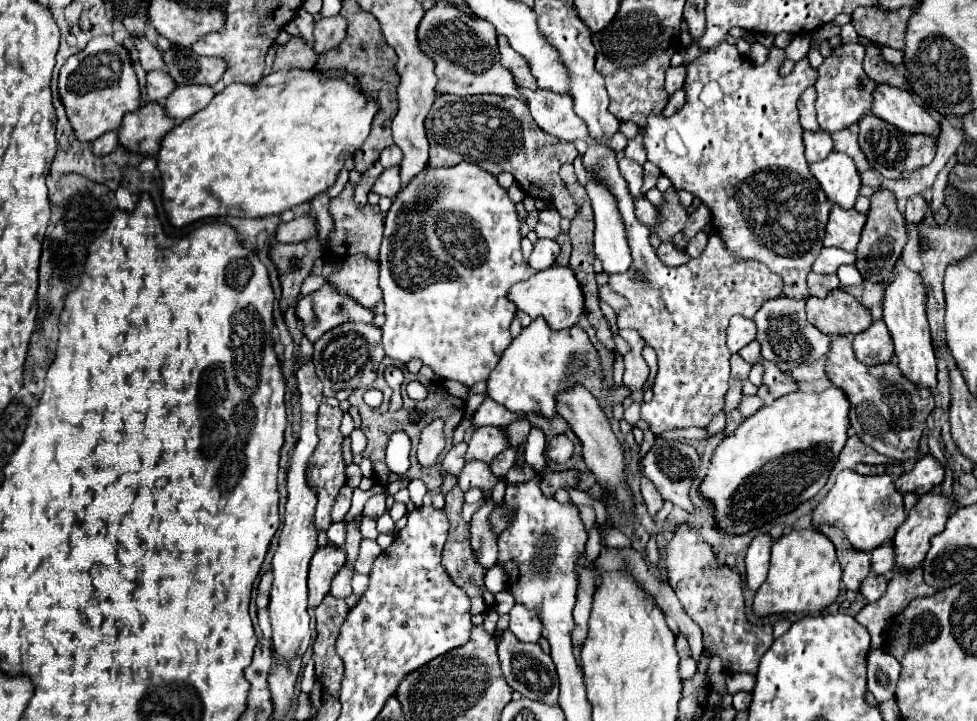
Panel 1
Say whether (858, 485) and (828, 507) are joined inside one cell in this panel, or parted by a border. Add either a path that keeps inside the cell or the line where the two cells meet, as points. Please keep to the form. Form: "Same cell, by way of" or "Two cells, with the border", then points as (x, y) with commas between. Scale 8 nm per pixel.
Same cell, by way of (843, 496)

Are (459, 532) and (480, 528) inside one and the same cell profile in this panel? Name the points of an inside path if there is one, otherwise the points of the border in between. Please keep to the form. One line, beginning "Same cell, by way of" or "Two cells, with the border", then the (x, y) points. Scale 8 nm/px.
Two cells, with the border (470, 523), (470, 542), (474, 548), (476, 559), (486, 569)

